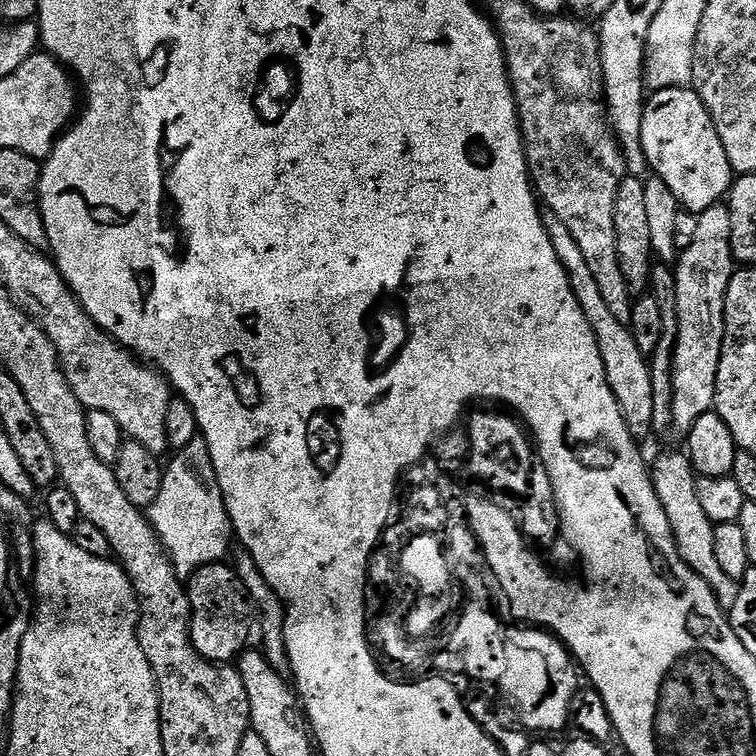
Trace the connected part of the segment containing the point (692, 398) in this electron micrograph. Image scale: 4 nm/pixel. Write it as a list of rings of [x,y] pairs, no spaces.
[[[727,203],[710,206],[710,210],[698,215],[698,231],[694,243],[679,253],[674,265],[678,298],[678,334],[676,350],[672,353],[672,423],[680,434],[687,434],[702,418],[702,414],[713,411],[716,403],[716,383],[718,382],[718,364],[722,358],[724,345],[724,315],[726,314],[726,290],[732,281],[734,261],[730,242],[730,214]]]

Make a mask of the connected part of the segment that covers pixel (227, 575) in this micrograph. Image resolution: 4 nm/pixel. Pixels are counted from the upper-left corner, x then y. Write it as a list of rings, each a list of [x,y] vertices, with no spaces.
[[[231,563],[203,564],[191,575],[192,581],[189,579],[186,587],[192,603],[192,641],[202,658],[227,665],[249,647],[252,612],[254,616],[252,598]]]

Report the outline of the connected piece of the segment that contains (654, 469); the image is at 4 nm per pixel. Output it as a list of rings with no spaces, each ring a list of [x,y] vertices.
[[[683,451],[664,452],[656,461],[654,459],[651,461],[650,471],[652,484],[666,510],[672,533],[676,536],[676,544],[680,547],[680,556],[704,580],[723,581],[724,571],[718,564],[718,554],[714,554],[714,525],[706,510],[702,510],[696,485],[698,476],[692,467],[692,461]]]

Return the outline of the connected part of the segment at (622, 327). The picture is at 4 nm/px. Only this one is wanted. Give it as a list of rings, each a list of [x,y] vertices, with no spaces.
[[[545,211],[543,213],[546,234],[550,234],[550,244],[554,246],[554,254],[558,254],[558,262],[568,275],[570,286],[574,290],[574,298],[578,298],[578,306],[582,306],[582,314],[586,314],[586,322],[590,322],[590,330],[594,330],[594,338],[598,338],[598,348],[606,366],[608,385],[614,390],[622,414],[626,418],[628,429],[637,441],[644,442],[651,432],[654,432],[654,382],[652,381],[652,366],[649,357],[638,350],[638,342],[634,342],[634,334],[629,325],[618,322],[614,313],[608,308],[602,298],[598,281],[590,271],[586,257],[578,242],[574,242],[574,234],[566,230],[566,225],[558,219],[558,214]]]

